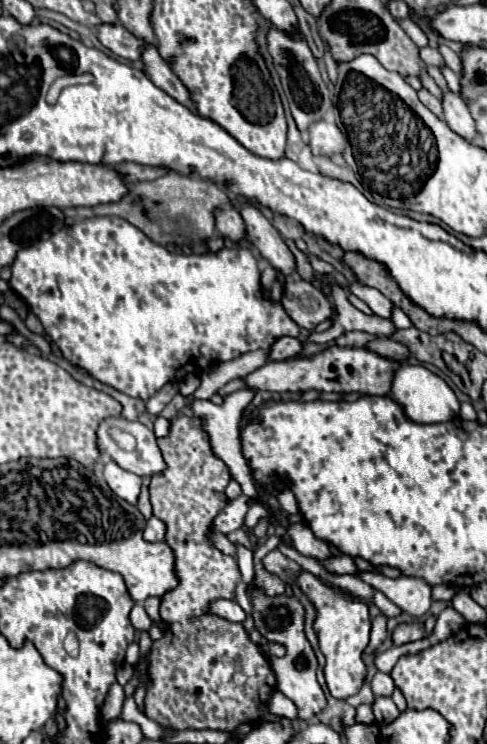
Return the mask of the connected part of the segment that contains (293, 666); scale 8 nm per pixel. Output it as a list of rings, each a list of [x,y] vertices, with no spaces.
[[[254,587],[252,593],[248,593],[250,599],[250,617],[254,619],[254,627],[256,631],[268,641],[268,643],[278,643],[282,647],[286,647],[286,655],[284,657],[270,657],[270,665],[276,673],[278,685],[276,689],[282,691],[288,699],[292,699],[298,705],[298,713],[304,721],[308,721],[310,717],[314,717],[318,711],[322,711],[326,707],[326,697],[324,691],[316,679],[316,669],[318,669],[318,661],[316,655],[310,647],[310,641],[306,639],[304,633],[304,607],[302,603],[294,597],[294,595],[266,595],[262,589]]]

